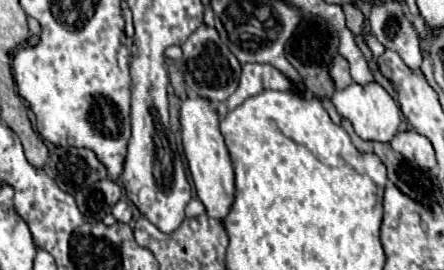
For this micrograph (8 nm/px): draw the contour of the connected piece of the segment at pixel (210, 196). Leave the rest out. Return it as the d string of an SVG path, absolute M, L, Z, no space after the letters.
M201 96L195 100L187 98L179 110L179 122L181 122L183 150L189 162L189 172L195 182L197 196L205 204L209 216L223 220L229 212L229 206L233 204L235 184L233 184L233 166L229 160L229 152L219 132L219 114L211 106L211 100Z

